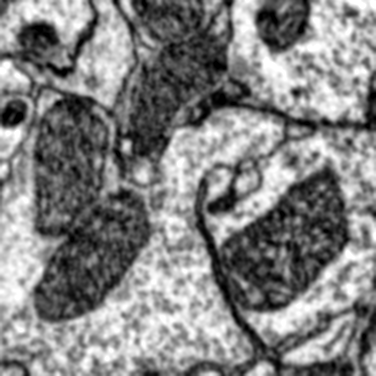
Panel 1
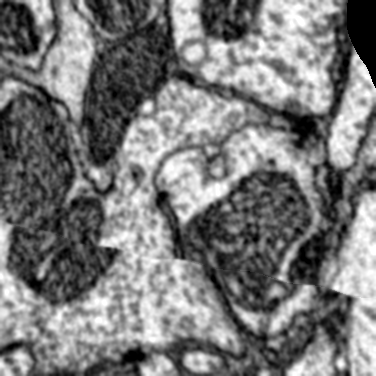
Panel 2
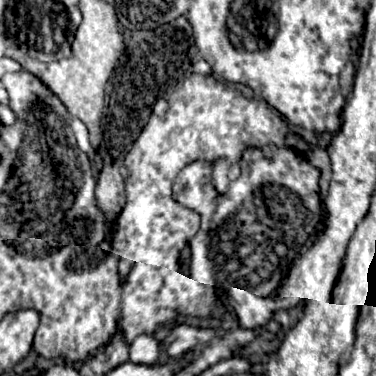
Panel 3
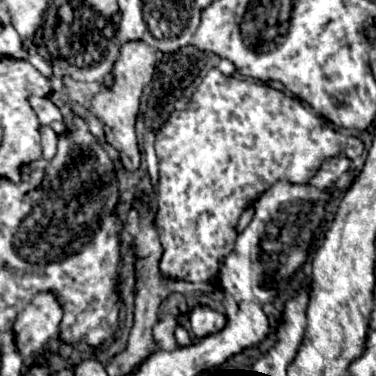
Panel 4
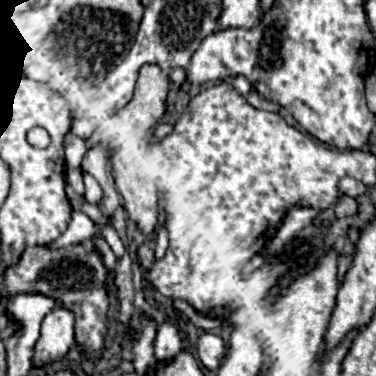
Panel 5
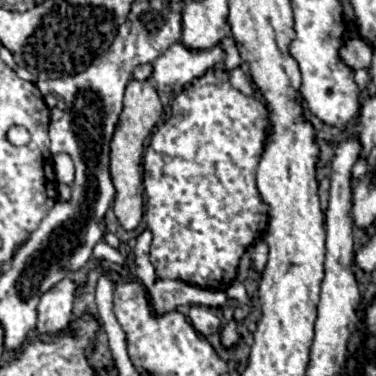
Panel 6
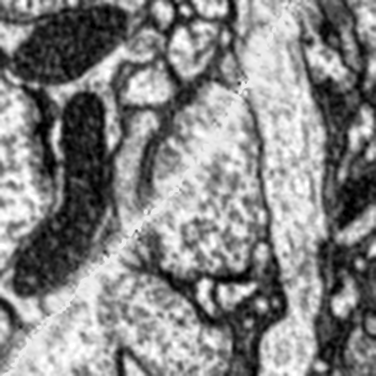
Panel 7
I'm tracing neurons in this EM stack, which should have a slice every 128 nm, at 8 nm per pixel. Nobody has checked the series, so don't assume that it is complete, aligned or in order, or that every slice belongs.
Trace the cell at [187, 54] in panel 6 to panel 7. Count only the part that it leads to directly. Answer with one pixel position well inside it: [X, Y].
[153, 85]

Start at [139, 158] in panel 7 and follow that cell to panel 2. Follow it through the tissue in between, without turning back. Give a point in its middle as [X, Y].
[66, 73]

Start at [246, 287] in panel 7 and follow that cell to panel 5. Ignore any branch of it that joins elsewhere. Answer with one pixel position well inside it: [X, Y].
[167, 345]

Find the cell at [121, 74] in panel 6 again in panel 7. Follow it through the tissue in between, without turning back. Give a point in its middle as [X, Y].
[88, 129]

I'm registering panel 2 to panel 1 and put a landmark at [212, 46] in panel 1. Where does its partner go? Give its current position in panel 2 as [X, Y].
[164, 35]

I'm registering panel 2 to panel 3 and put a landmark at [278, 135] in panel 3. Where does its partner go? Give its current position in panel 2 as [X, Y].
[267, 128]

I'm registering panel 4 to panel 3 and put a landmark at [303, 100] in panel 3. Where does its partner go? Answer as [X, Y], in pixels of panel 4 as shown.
[338, 95]

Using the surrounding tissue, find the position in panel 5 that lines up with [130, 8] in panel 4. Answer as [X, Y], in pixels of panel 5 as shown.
[144, 19]

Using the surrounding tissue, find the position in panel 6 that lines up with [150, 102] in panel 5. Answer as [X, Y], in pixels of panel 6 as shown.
[138, 99]

